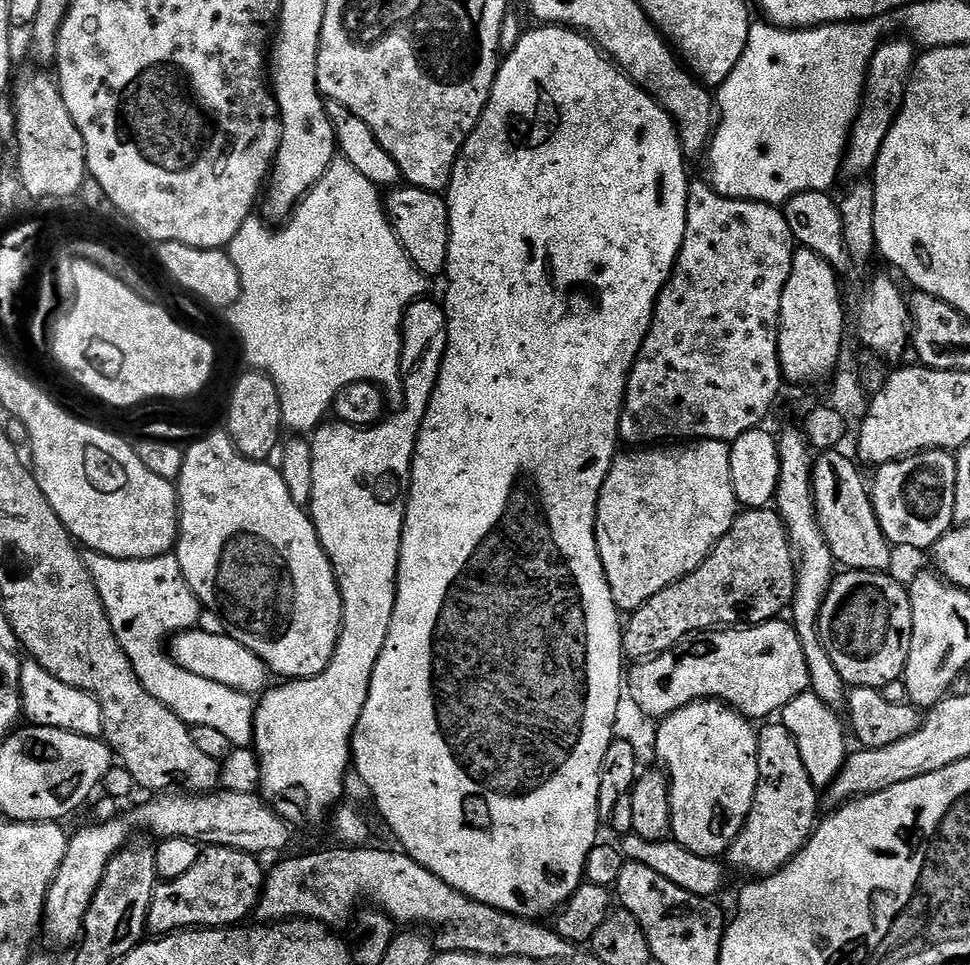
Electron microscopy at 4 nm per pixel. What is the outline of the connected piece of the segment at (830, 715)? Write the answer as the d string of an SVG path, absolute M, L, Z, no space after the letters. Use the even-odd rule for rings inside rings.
M811 690L803 692L798 698L791 700L782 710L783 726L786 730L790 730L790 734L798 742L798 754L802 754L806 774L810 774L813 784L820 790L827 789L831 785L840 773L840 769L843 768L844 761L850 755L846 724L841 715L840 718L838 715L840 714L837 709L830 708ZM844 732L846 737L844 737Z

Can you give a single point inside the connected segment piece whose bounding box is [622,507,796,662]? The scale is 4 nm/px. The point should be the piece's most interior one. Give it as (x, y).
(750, 576)

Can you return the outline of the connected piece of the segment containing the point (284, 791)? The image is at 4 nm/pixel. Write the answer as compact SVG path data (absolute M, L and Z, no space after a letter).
M421 298L412 303L404 312L404 322L400 325L400 337L402 338L402 354L400 355L400 385L404 391L404 402L397 416L389 415L380 420L371 428L355 428L349 424L328 422L316 429L310 443L313 458L313 494L310 503L310 519L316 528L318 538L326 550L326 554L332 563L332 569L336 575L336 581L342 594L342 610L344 611L344 624L340 628L340 637L336 643L334 654L322 674L312 676L309 680L292 680L284 682L281 688L269 689L259 697L256 704L256 717L254 718L254 751L260 759L260 786L259 795L269 801L277 814L283 816L289 822L305 820L308 824L320 824L324 819L329 819L330 813L341 803L344 796L344 778L350 771L352 758L352 735L356 732L358 722L362 718L362 710L366 706L366 698L370 694L370 682L374 674L374 666L378 662L378 654L382 654L382 646L386 646L386 634L390 630L390 622L396 605L396 575L398 574L398 562L400 561L400 543L402 542L402 526L404 515L408 505L408 487L412 481L412 459L416 449L416 439L420 433L420 421L430 406L430 398L436 389L440 367L446 354L448 345L448 313L444 310L443 303L436 304L429 298Z

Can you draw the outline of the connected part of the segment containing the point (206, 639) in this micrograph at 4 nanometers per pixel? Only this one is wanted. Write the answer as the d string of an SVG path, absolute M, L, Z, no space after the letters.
M200 631L179 632L173 635L170 640L172 661L178 666L182 666L182 670L190 670L190 674L198 674L198 678L210 678L210 682L218 682L222 686L233 688L236 692L245 694L260 694L269 687L270 673L268 667L253 652L246 650L246 646L242 646L242 642L238 642L233 636L227 634L221 633L220 635L216 632Z

